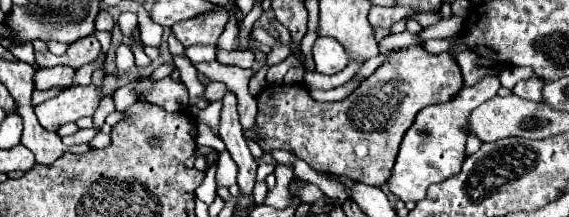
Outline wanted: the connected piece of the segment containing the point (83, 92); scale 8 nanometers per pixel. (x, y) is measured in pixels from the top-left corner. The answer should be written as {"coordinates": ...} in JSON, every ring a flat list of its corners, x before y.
{"coordinates":[[107,73,99,87,93,83,87,87,81,85,69,87,61,95,37,105,35,115,45,129,57,131,61,125,69,121,79,121,81,117,93,115,95,109,99,107,101,97,103,95,113,97,117,85,119,85,119,77,115,73]]}

